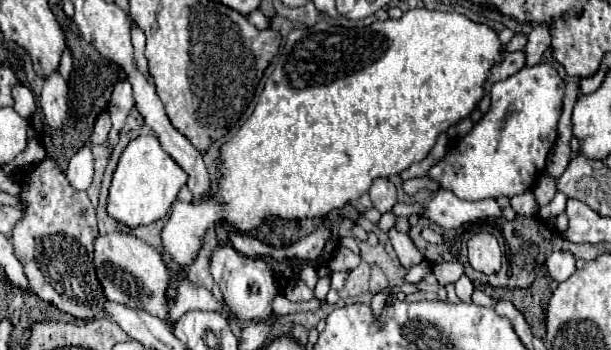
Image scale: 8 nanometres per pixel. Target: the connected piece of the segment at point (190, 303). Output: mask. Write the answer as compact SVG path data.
M179 269L179 287L177 287L177 299L171 307L171 319L177 321L189 309L203 309L203 311L209 309L209 311L217 311L229 319L235 319L235 315L227 309L225 303L215 299L215 295L209 289L191 283L185 277L183 269Z

